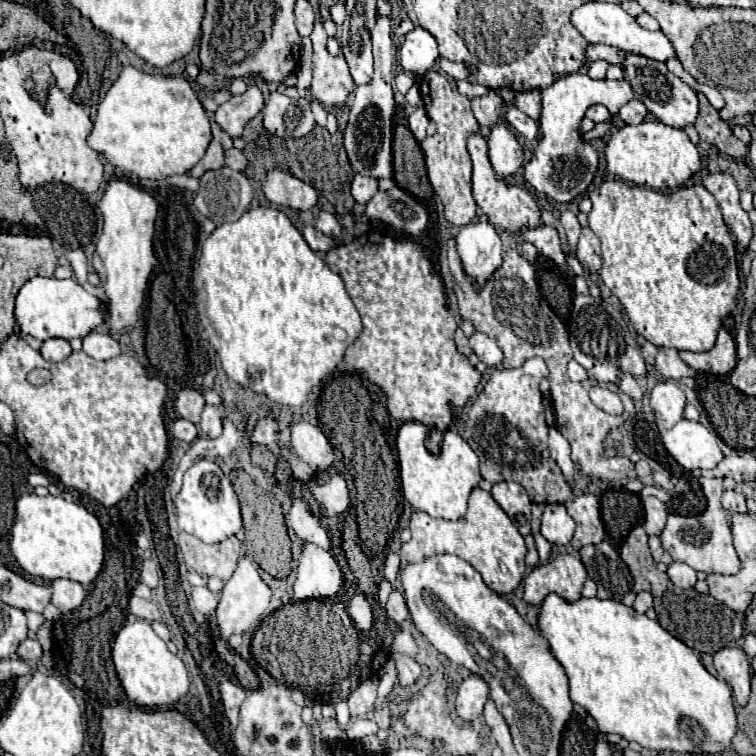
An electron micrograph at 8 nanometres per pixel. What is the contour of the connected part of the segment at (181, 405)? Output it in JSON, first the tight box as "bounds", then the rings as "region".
{"bounds":[174,388,204,424],"region":[[[184,388],[184,390],[178,392],[174,408],[182,418],[198,424],[198,416],[202,414],[202,408],[204,408],[204,398],[202,398],[202,394],[198,390]]]}

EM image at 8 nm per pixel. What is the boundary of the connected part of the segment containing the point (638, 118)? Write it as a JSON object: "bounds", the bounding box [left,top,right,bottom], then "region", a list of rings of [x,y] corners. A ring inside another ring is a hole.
{"bounds":[618,98,648,124],"region":[[[632,98],[618,112],[618,118],[624,120],[626,124],[640,124],[640,122],[646,120],[646,116],[648,116],[648,110],[646,110],[646,106],[638,98]]]}

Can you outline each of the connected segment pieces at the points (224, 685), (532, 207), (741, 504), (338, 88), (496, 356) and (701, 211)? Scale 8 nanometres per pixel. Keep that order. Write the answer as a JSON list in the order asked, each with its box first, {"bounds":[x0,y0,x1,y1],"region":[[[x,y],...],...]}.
[{"bounds":[220,680,246,726],"region":[[[224,680],[224,682],[220,682],[220,694],[222,694],[226,718],[230,720],[232,726],[236,726],[238,724],[238,708],[244,702],[246,690],[240,684],[232,684],[230,680]]]},{"bounds":[468,134,542,230],"region":[[[470,134],[468,136],[468,152],[472,156],[474,174],[472,174],[472,192],[476,204],[482,208],[482,212],[490,218],[490,222],[500,230],[520,230],[524,226],[536,228],[542,226],[540,222],[540,208],[536,204],[536,198],[526,188],[504,188],[504,184],[496,178],[496,172],[488,160],[488,146],[482,134]]]},{"bounds":[722,490,746,512],"region":[[[724,490],[722,494],[722,506],[728,510],[728,512],[746,512],[746,502],[744,502],[744,496],[736,490]]]},{"bounds":[310,18,354,108],"region":[[[318,18],[314,22],[314,30],[310,34],[312,46],[314,46],[314,78],[312,78],[312,96],[324,104],[324,108],[342,106],[348,98],[348,94],[354,88],[354,80],[348,72],[348,64],[344,58],[332,58],[326,50],[328,34],[322,26],[322,20]]]},{"bounds":[470,332,502,368],"region":[[[474,332],[470,336],[470,348],[484,364],[488,364],[492,368],[496,368],[502,362],[502,352],[500,352],[498,344],[484,332]]]},{"bounds":[588,180,740,352],"region":[[[606,180],[598,188],[594,188],[594,192],[590,194],[590,200],[592,200],[592,212],[588,214],[588,224],[590,224],[592,232],[602,242],[600,278],[610,288],[610,292],[622,302],[622,306],[626,310],[626,316],[630,318],[630,324],[634,326],[634,330],[640,336],[644,336],[650,344],[654,344],[656,348],[676,348],[676,350],[690,350],[690,352],[708,352],[708,350],[712,350],[714,342],[716,342],[716,334],[722,326],[722,316],[730,314],[736,308],[736,296],[738,296],[738,288],[740,288],[734,242],[728,234],[728,228],[722,220],[722,214],[720,214],[720,208],[718,208],[714,196],[704,186],[690,186],[690,188],[678,190],[670,196],[664,196],[656,190],[648,190],[648,188],[642,188],[642,186],[630,186],[628,182],[622,182],[622,180]]]}]

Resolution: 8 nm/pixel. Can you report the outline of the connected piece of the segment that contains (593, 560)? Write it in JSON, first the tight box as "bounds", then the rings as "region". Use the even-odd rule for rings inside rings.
{"bounds":[580,540,634,600],"region":[[[602,540],[600,544],[582,548],[580,556],[588,568],[588,576],[598,584],[598,598],[622,600],[632,590],[634,578],[610,542]]]}

